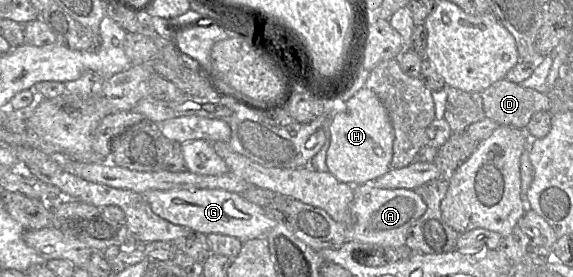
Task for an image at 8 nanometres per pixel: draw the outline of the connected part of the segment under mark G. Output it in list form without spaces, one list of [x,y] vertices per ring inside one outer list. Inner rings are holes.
[[[222,189],[152,190],[143,195],[152,211],[159,217],[205,235],[223,234],[235,237],[244,243],[266,237],[276,224],[262,207],[248,201],[241,194]]]

